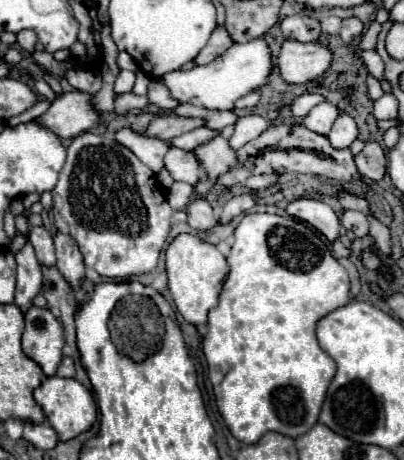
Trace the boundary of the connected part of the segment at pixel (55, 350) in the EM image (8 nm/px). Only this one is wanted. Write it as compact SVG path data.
M30 306L28 312L24 314L24 322L26 322L26 328L24 328L24 334L22 334L24 354L28 358L32 358L34 362L38 362L46 376L54 376L56 368L58 368L60 360L62 360L62 346L64 346L64 330L62 330L60 320L48 308Z

